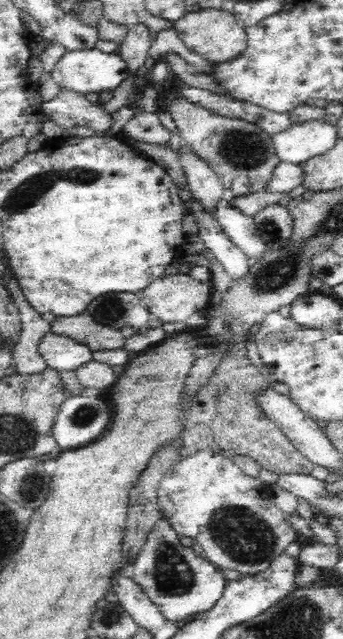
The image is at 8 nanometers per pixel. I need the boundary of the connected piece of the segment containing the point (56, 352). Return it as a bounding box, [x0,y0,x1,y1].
[38,333,92,371]

